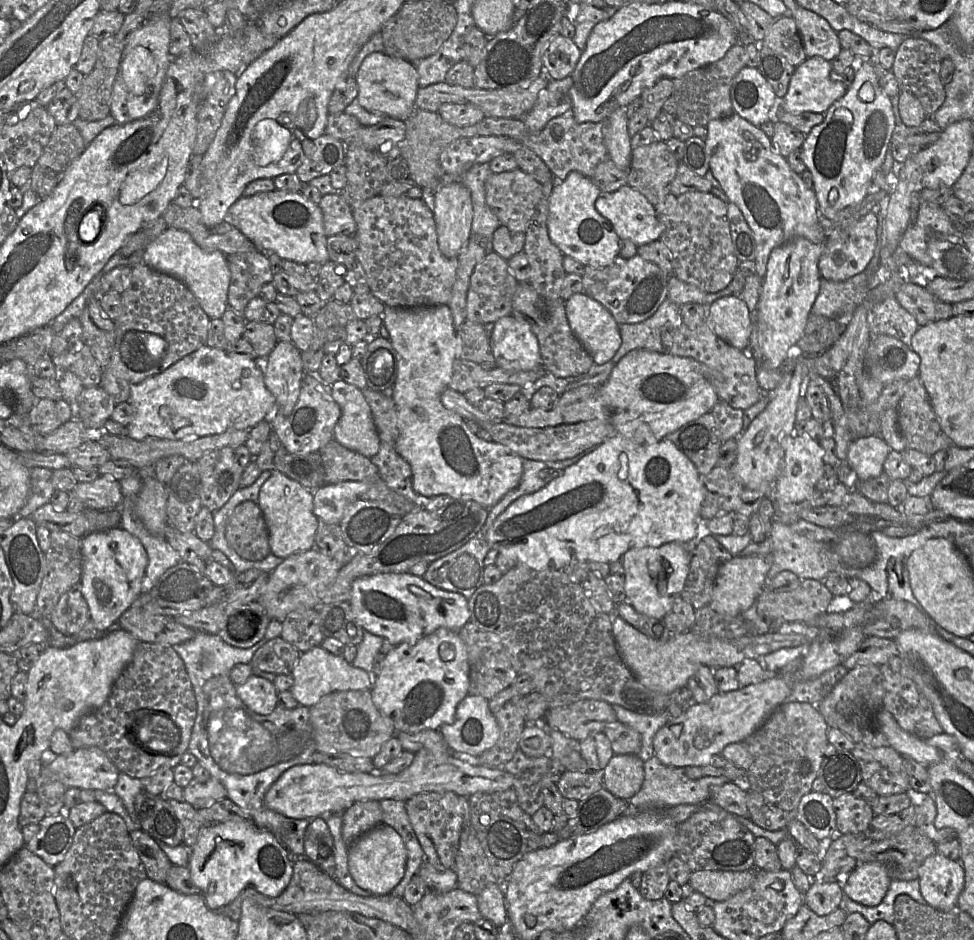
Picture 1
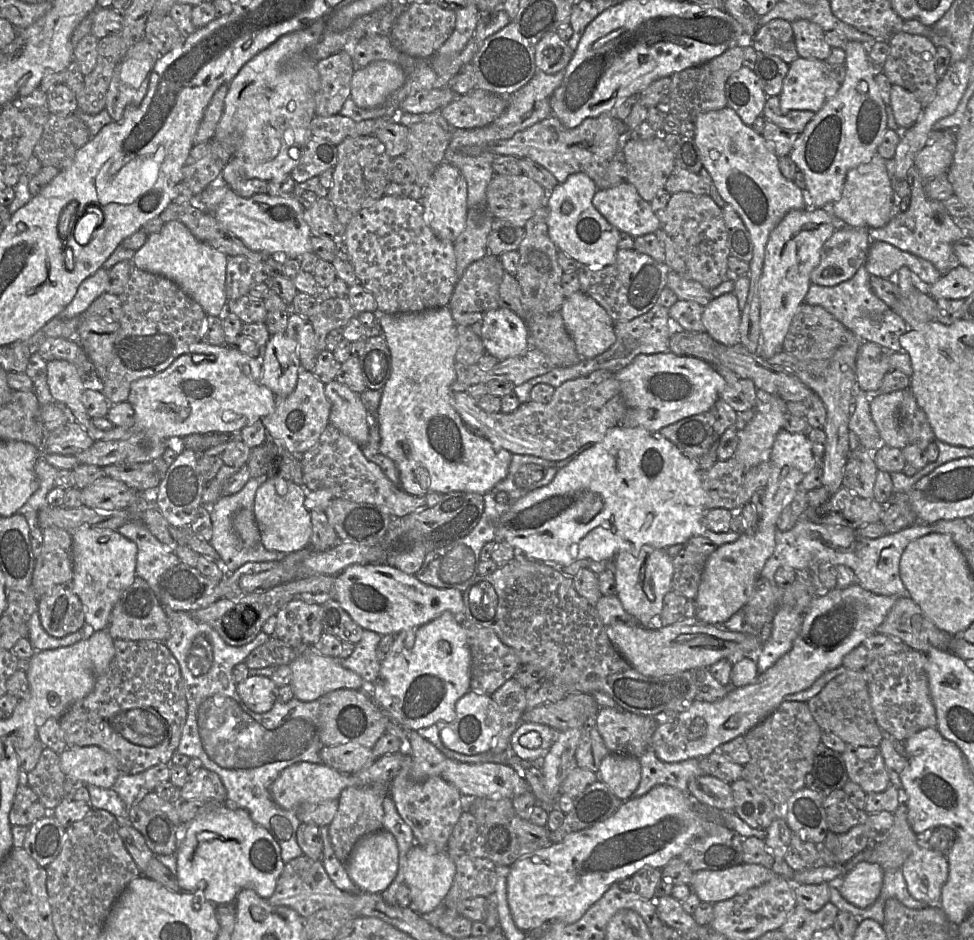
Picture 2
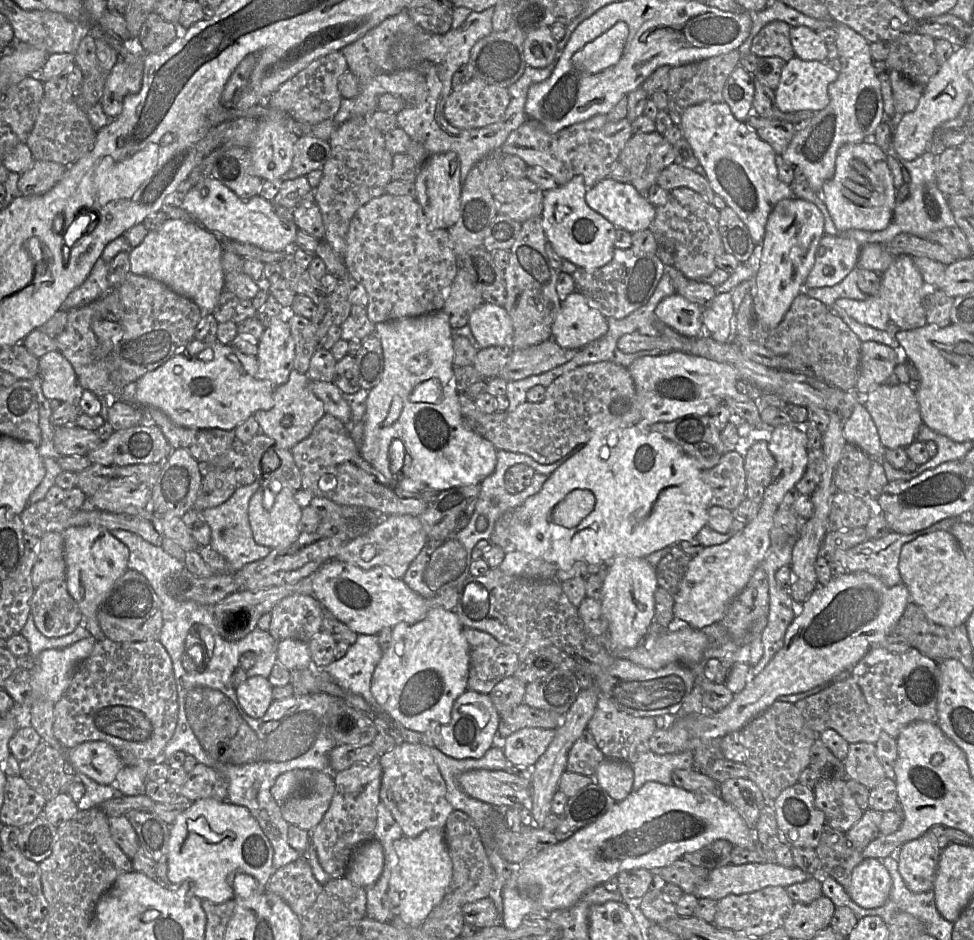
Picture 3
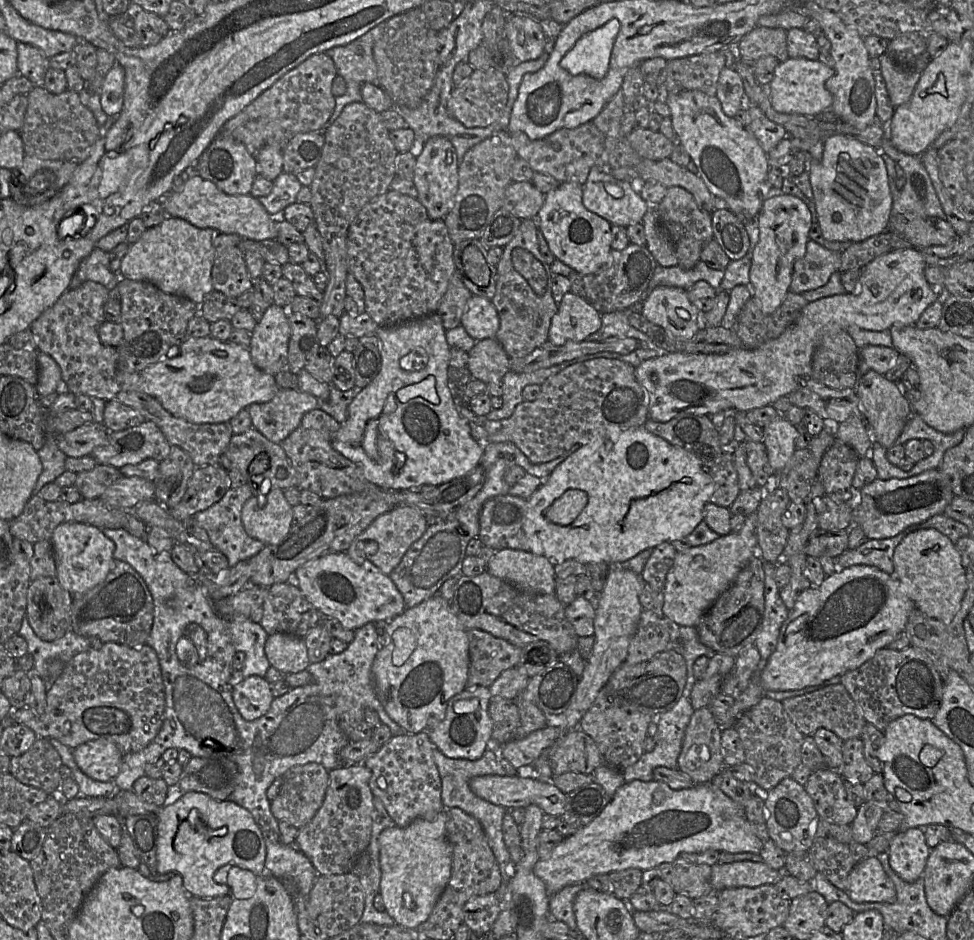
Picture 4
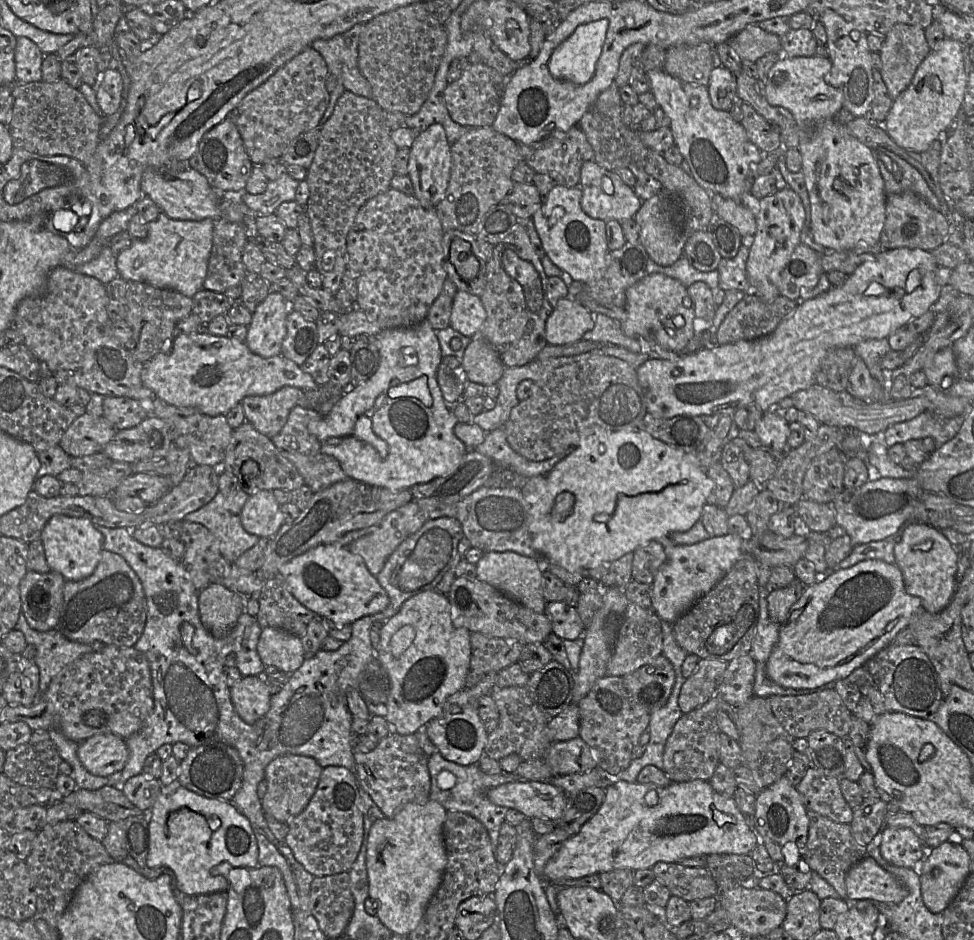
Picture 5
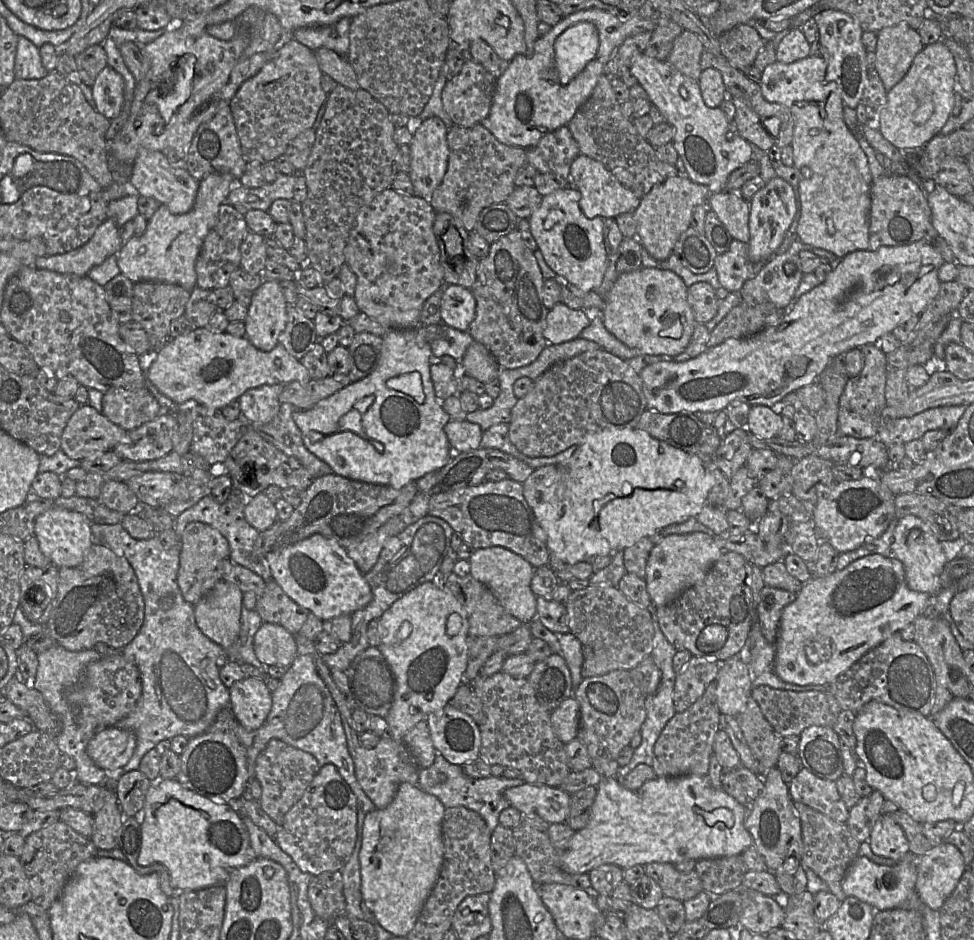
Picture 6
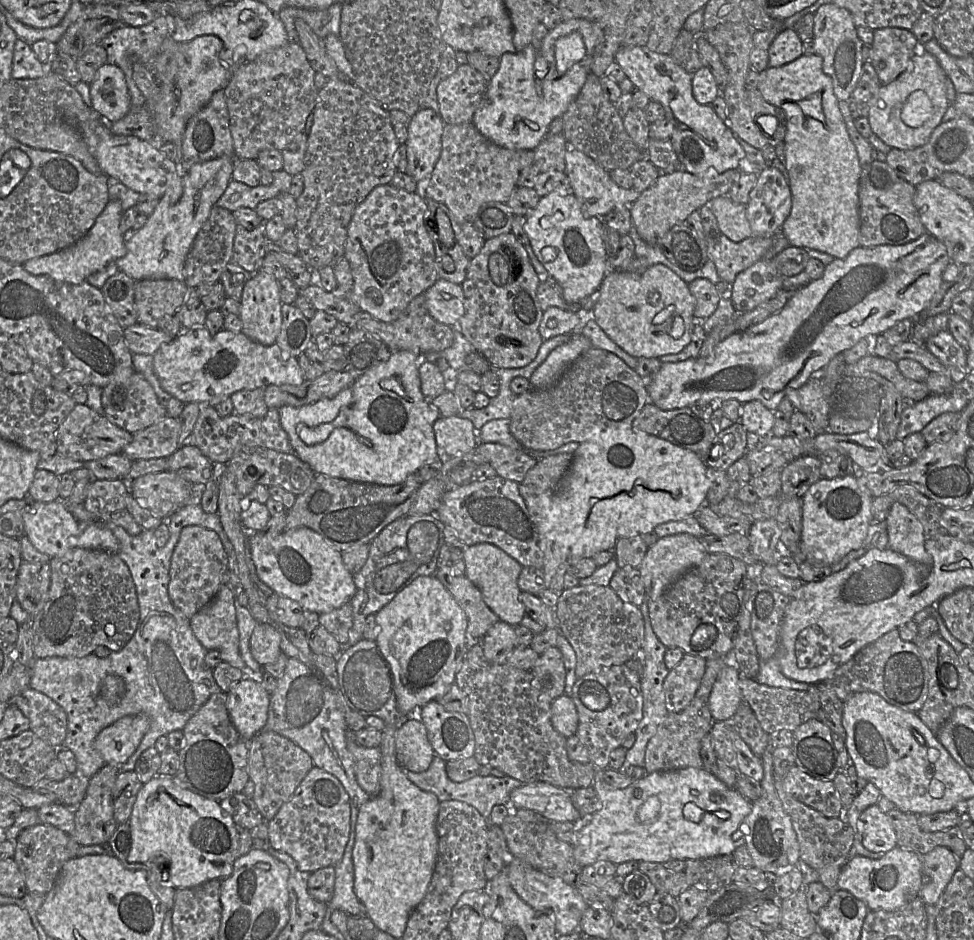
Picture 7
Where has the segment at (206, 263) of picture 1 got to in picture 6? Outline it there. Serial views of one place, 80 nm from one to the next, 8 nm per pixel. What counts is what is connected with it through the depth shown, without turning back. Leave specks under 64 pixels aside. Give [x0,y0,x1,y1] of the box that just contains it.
[118,173,233,292]

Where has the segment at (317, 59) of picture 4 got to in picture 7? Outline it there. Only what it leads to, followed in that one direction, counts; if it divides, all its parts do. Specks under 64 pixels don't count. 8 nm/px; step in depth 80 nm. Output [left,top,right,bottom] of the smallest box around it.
[223,41,316,159]

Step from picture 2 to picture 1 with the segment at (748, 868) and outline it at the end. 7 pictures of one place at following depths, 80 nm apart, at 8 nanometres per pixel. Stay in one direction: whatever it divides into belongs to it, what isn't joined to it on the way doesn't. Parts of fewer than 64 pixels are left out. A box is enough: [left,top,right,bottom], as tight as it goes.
[688,868,757,902]

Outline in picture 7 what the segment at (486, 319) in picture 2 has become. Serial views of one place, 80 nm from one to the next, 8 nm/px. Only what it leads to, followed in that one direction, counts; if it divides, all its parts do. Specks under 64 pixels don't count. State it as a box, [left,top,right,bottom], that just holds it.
[424,278,464,327]

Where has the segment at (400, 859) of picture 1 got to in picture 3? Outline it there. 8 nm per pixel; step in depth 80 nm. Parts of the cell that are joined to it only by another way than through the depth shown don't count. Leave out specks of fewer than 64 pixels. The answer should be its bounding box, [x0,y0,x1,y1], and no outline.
[345,839,384,888]

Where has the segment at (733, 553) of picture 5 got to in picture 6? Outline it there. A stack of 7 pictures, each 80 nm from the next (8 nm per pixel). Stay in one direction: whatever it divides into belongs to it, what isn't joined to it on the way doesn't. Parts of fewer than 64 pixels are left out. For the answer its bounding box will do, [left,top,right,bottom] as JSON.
[644,532,729,607]

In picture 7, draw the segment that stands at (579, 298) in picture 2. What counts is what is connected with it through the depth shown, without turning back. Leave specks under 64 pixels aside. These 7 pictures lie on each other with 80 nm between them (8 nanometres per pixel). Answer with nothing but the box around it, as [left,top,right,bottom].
[539,306,583,340]

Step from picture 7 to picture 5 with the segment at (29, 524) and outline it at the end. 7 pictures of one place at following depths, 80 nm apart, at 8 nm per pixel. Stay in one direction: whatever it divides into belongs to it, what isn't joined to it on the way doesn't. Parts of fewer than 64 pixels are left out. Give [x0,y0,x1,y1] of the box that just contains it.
[40,515,104,581]

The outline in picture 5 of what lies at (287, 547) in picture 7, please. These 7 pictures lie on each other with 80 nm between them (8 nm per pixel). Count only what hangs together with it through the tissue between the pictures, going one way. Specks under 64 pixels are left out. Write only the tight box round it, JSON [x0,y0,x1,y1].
[280,545,389,626]

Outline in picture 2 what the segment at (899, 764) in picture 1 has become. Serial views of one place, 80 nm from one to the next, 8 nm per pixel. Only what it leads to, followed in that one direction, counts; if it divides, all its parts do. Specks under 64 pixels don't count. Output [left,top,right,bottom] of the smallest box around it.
[843,744,892,794]

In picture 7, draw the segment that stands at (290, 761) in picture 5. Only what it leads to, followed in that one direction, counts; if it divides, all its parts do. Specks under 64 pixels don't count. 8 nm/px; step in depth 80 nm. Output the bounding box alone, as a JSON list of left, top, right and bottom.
[247,731,313,821]

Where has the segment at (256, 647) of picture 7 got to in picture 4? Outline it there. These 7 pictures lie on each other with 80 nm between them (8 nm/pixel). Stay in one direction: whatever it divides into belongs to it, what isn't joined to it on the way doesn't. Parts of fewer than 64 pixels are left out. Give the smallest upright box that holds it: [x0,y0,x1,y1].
[265,633,310,674]

